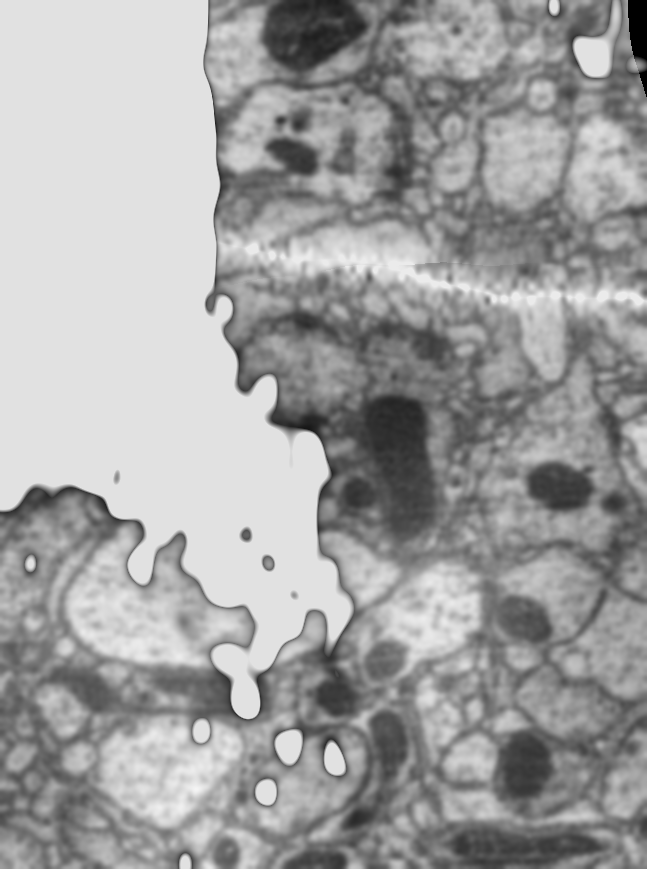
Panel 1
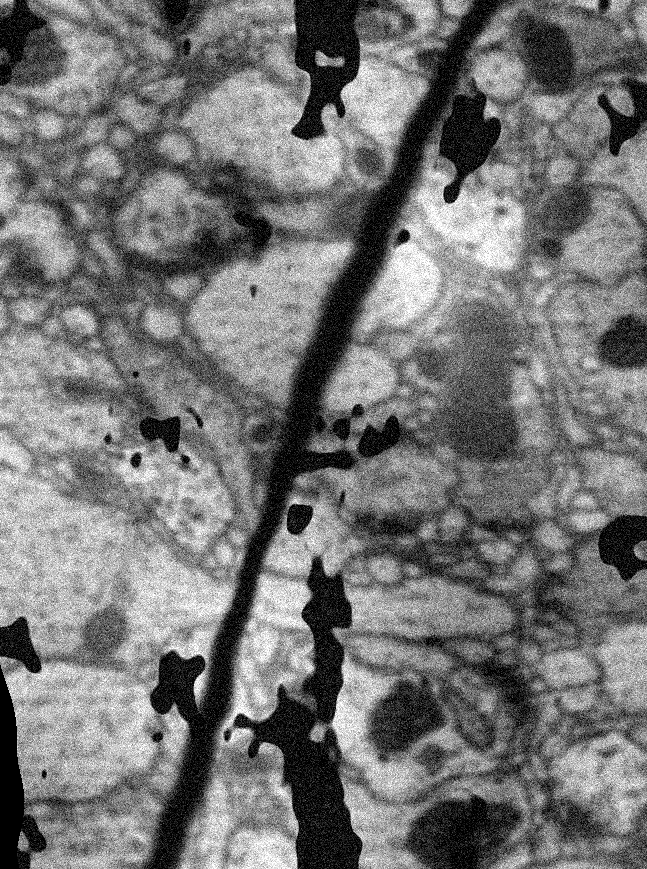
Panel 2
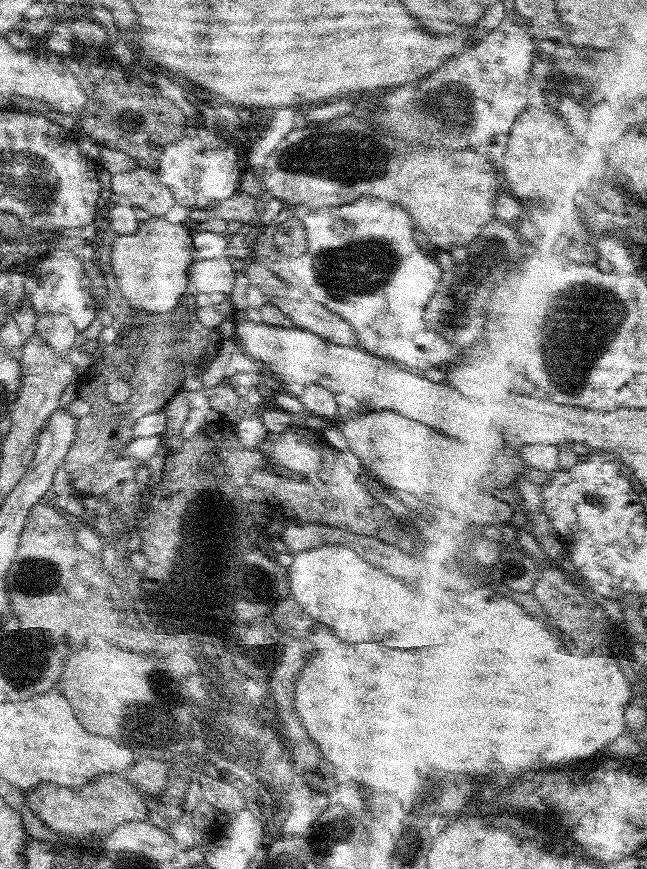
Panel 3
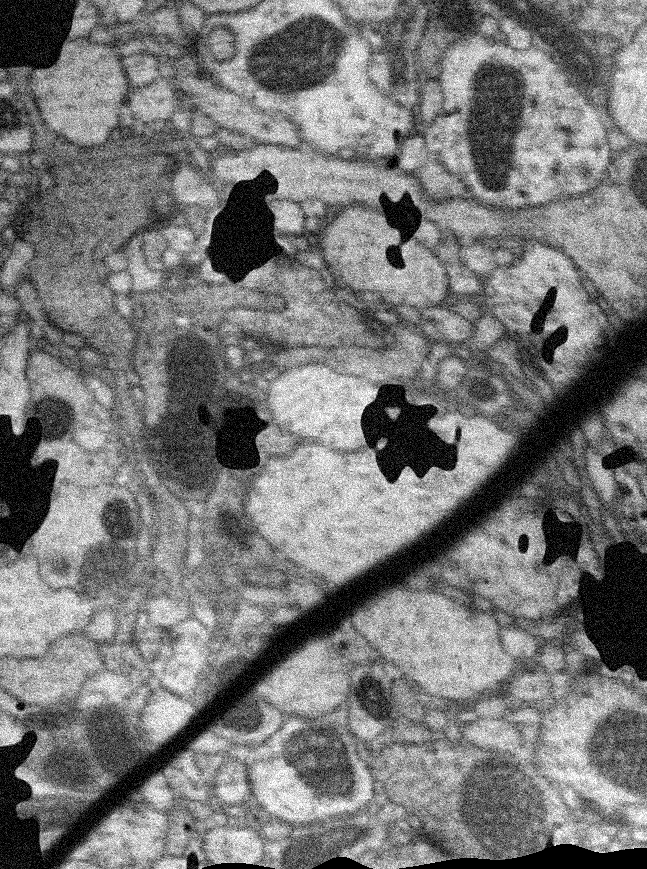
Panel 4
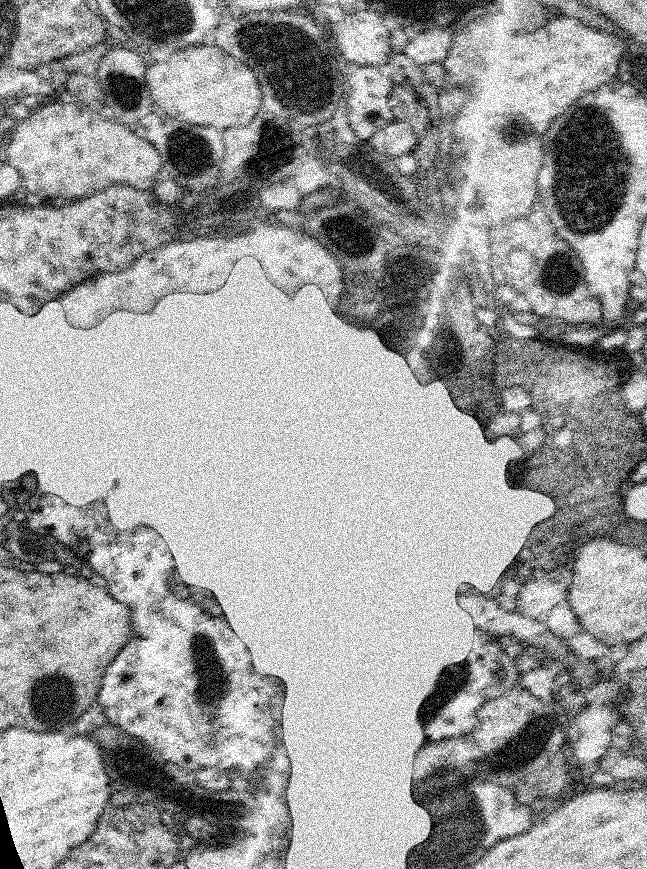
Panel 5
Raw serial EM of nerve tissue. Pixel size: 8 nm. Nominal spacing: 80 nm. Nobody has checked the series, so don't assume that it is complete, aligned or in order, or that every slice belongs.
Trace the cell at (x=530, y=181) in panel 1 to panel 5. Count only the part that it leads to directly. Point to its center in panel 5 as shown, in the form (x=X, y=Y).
(x=614, y=585)

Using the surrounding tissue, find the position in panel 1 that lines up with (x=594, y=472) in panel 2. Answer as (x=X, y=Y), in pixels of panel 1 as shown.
(x=478, y=377)

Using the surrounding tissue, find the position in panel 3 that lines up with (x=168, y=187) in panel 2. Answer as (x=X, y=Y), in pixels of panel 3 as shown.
(x=602, y=841)

